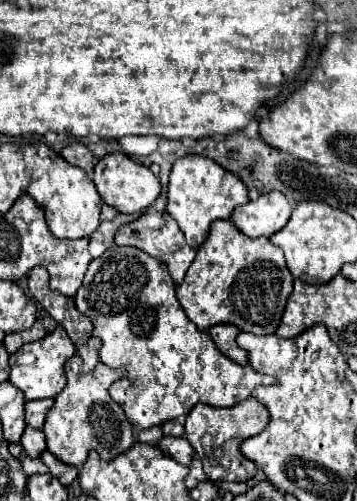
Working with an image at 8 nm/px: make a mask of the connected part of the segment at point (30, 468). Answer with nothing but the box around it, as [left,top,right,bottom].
[21,456,49,476]

